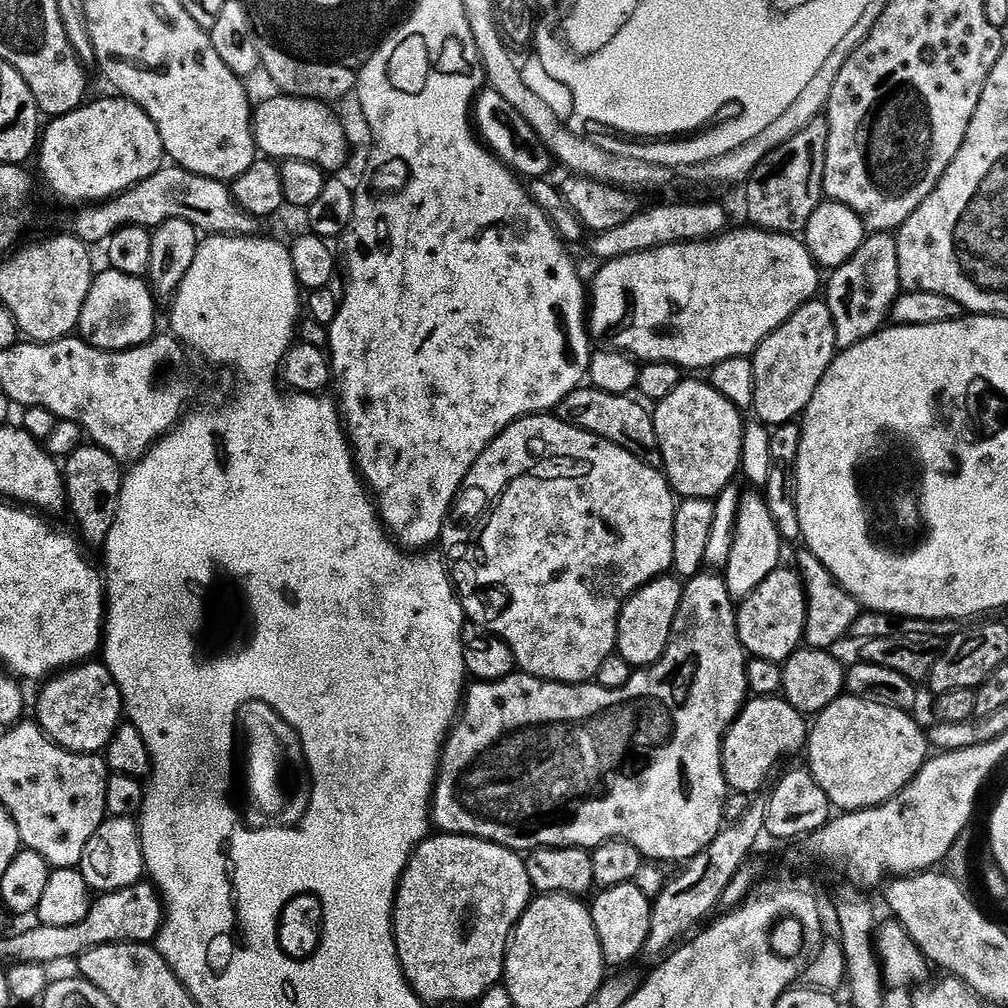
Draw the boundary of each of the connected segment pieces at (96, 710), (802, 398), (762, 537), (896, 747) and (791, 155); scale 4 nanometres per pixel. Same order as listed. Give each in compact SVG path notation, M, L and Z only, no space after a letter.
M102 662L77 664L74 668L55 673L44 686L36 700L34 716L40 729L67 752L103 753L120 729L125 715L120 687L114 682L108 667Z
M820 298L808 301L795 316L769 334L751 357L756 382L755 419L765 426L799 421L837 355L834 318L827 303Z
M759 491L741 495L740 497L740 513L736 519L736 537L734 538L734 550L730 550L730 558L728 565L722 570L724 581L726 582L733 601L743 602L747 596L754 590L758 590L758 586L762 586L762 582L766 582L766 578L770 578L770 574L775 568L781 567L780 547L782 541L778 534L778 526L774 526L774 518L768 509L768 501L763 495L760 496Z
M841 694L815 717L808 733L807 771L826 790L833 809L860 812L894 798L930 756L930 740L907 712Z
M819 116L798 132L789 141L772 152L769 160L756 167L750 176L746 188L746 212L753 227L761 231L797 235L803 233L809 224L810 216L814 214L824 200L824 178L826 166L826 146L828 146L829 126L825 117Z

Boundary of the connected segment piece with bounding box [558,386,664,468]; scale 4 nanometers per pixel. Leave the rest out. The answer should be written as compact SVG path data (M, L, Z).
M581 386L575 388L560 403L558 418L578 430L586 430L590 434L614 442L614 446L622 446L622 450L634 454L634 458L646 462L651 468L660 468L664 458L660 453L660 443L658 434L654 430L652 412L644 409L645 405L639 399L636 399L637 401L632 399L631 395L606 394L606 390Z

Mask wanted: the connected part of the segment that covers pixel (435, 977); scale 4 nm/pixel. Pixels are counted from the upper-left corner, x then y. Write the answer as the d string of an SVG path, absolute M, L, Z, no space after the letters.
M432 834L428 839L416 845L416 851L408 860L408 867L404 869L404 875L400 877L400 888L396 892L396 911L394 913L394 935L396 937L396 952L400 955L400 965L404 971L404 977L412 990L420 995L425 1005L432 1004L468 1004L479 1002L486 994L486 990L493 988L495 984L504 979L504 963L508 961L508 946L516 923L522 918L528 905L534 899L534 889L530 882L528 865L521 853L513 852L510 848L504 848L495 844L493 840L479 840L477 836L453 836L451 834Z

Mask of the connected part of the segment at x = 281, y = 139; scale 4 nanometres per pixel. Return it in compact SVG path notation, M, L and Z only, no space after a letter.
M285 94L257 103L252 121L257 149L277 162L301 160L318 165L325 173L339 173L336 171L348 160L348 136L331 110L327 103Z

